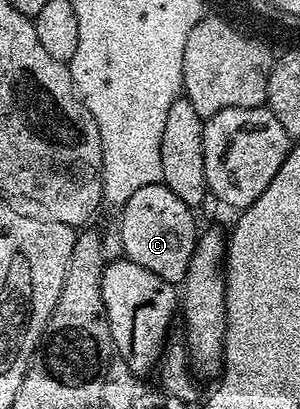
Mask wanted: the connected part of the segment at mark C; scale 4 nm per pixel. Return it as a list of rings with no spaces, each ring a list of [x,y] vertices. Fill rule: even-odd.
[[[163,182],[146,185],[138,189],[130,201],[122,204],[120,215],[120,240],[124,246],[124,255],[134,260],[142,269],[158,273],[162,281],[173,285],[183,284],[186,269],[190,267],[190,257],[196,248],[198,226],[193,208],[188,207]]]

